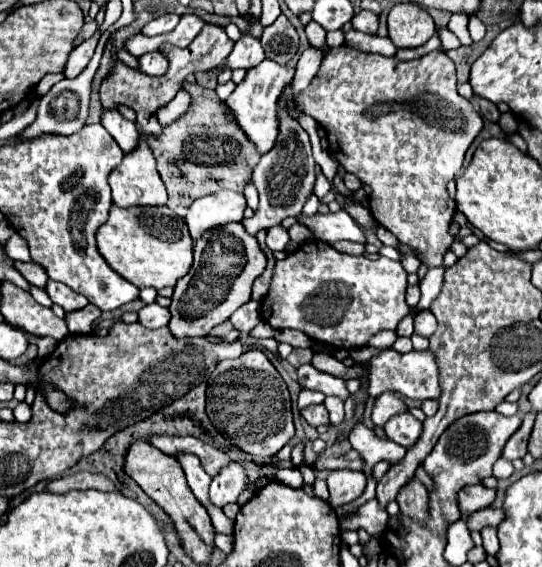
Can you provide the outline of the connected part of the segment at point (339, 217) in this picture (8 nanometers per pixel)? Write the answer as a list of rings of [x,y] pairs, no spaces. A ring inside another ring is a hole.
[[[327,212],[327,214],[297,214],[297,224],[309,228],[313,236],[321,242],[335,244],[339,240],[353,240],[353,242],[363,242],[365,244],[365,232],[363,228],[345,212]]]

